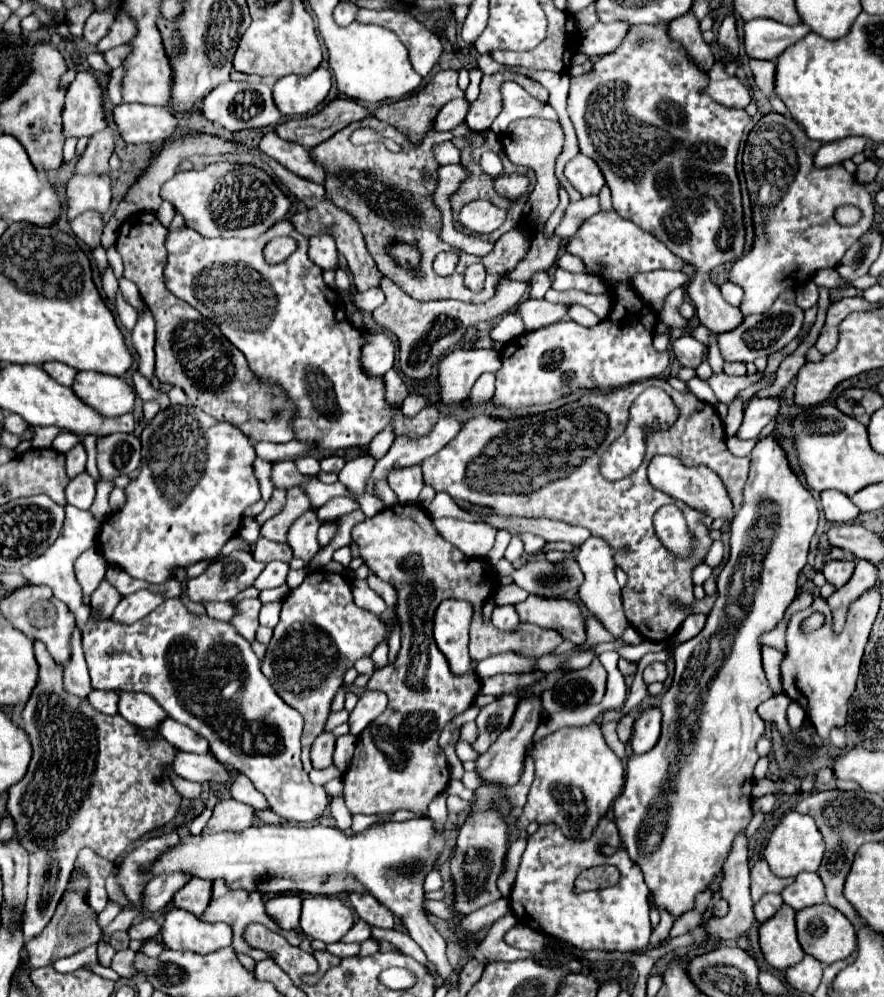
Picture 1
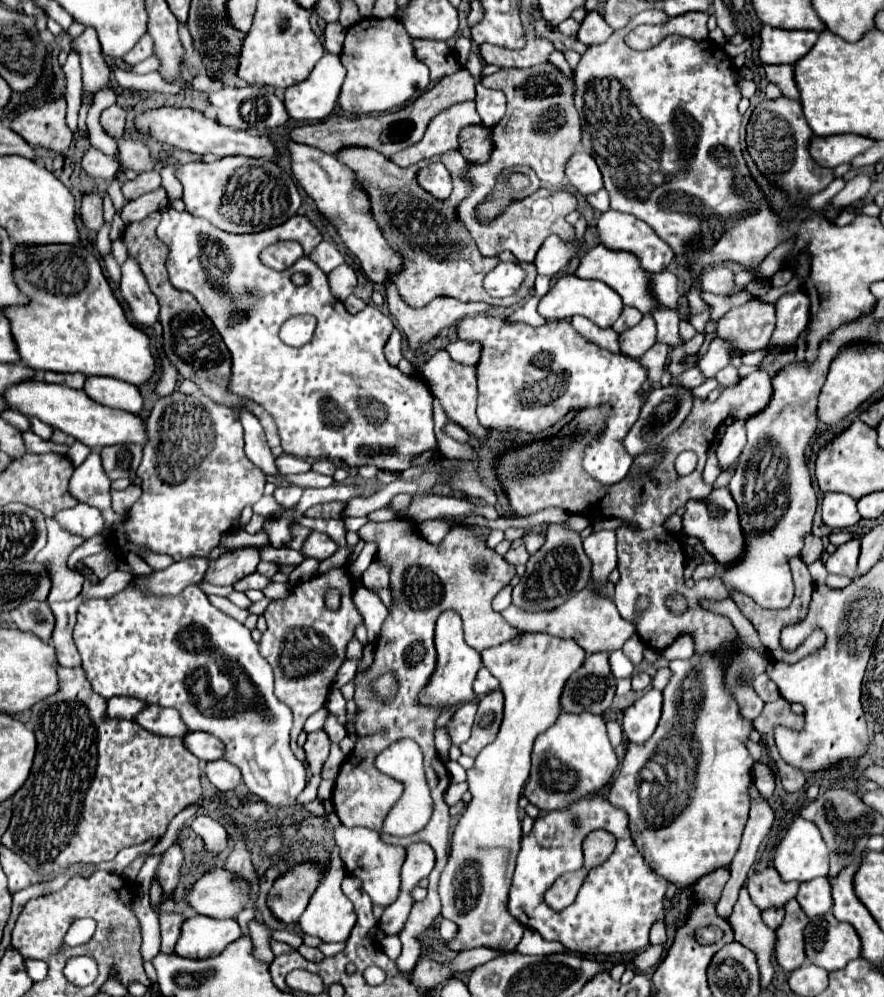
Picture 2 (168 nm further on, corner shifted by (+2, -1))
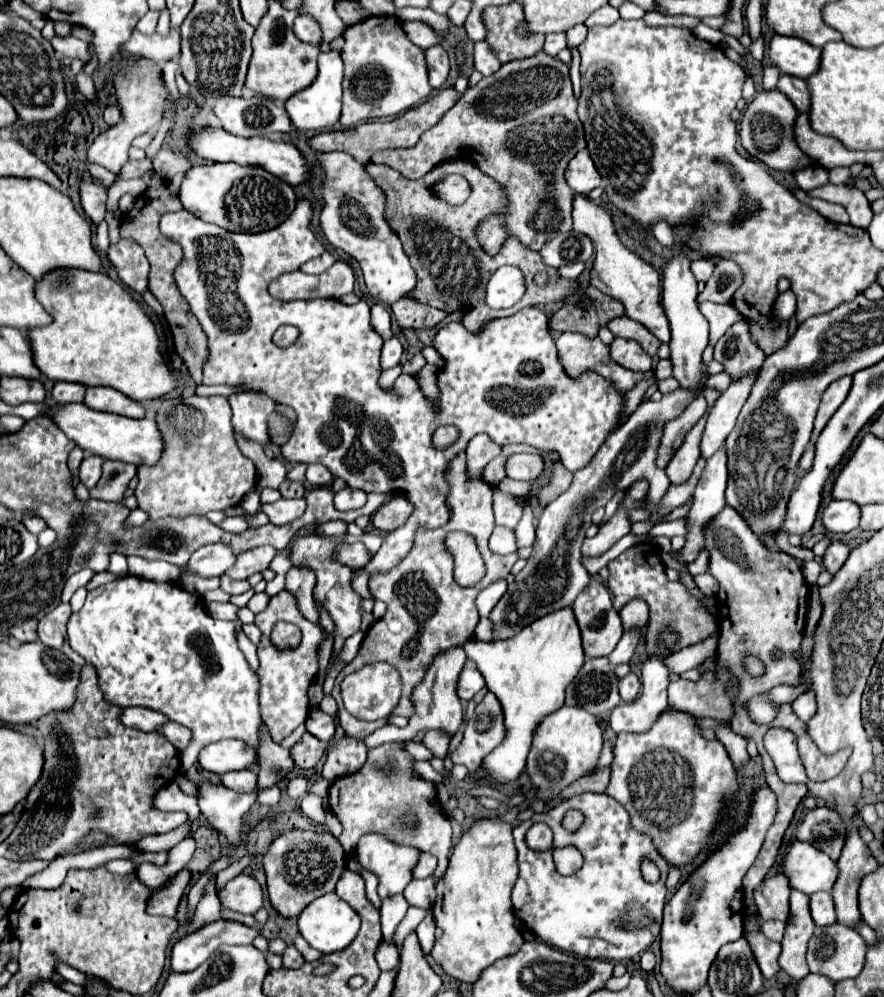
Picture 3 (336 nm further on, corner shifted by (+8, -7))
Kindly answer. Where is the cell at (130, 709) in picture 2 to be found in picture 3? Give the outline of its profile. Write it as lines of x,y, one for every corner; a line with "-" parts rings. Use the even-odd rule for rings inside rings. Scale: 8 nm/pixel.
126,707
120,715
120,721
124,723
124,727
132,727
138,731
154,731
156,727
166,723
164,715
146,707

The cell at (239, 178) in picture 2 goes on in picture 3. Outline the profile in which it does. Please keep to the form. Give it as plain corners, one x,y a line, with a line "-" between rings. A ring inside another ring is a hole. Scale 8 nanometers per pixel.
212,163
212,165
192,167
184,175
184,181
182,181
178,197
180,197
182,207
186,211
190,211
192,215
196,215
198,219
202,219
206,223
220,225
220,227
224,227
226,231
232,231
232,233
262,233
262,231
270,231
270,229
278,227
280,223
284,223
288,219
288,215
296,207
296,195
294,195
292,185
288,185
282,179
278,179
276,175
270,175
268,171
264,171
260,167
242,167
238,163

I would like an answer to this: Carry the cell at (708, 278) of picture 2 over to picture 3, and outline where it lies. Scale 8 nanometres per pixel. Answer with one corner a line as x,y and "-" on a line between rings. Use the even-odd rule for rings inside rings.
696,259
692,263
692,273
698,283
706,283
714,273
714,261
712,259

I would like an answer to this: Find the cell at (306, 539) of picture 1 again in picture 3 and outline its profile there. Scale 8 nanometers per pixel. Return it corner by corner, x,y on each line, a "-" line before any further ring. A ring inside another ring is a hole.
354,543
354,545
336,545
334,547
334,555
332,555
338,563
346,565
346,567
364,567
370,559
366,547
362,543

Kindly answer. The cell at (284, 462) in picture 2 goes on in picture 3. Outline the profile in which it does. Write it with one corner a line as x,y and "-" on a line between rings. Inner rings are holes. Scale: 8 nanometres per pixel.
236,435
238,439
238,447
244,455
248,455
258,471
258,485
260,487
274,487
278,489
280,484
285,480
287,470
280,459
268,459
262,451
260,445
256,443
244,443
244,439
240,439
240,435

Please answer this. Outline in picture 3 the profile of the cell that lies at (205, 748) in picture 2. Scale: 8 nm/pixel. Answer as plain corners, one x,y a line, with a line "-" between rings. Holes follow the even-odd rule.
236,739
208,743
200,751
198,763
202,769
212,771
212,773
250,769
252,767
252,749
244,747
244,743
240,743

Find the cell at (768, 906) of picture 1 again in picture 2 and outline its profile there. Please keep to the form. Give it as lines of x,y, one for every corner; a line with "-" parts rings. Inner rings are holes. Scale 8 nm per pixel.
776,907
774,909
766,909
766,911
762,911
762,919
770,929
778,929
782,919
784,919
784,909
782,907
780,909
776,909

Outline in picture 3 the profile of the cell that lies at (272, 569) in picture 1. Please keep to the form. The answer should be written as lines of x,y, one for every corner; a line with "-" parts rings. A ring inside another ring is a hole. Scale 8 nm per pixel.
222,575
220,577
220,589
228,595
240,595
240,593
248,591
250,585
248,585
248,581
234,581
234,579
228,579
226,575

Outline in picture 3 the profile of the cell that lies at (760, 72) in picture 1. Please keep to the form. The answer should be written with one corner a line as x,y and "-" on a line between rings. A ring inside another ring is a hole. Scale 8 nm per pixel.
782,73
780,79
778,79
776,89
780,93
784,93
794,103
794,107
800,113
808,113
808,89
806,89
806,81
804,79

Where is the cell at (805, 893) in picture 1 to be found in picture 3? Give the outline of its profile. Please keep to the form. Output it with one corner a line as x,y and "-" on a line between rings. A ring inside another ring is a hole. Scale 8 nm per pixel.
818,891
814,895
810,895
810,913
816,925
824,927
824,925
832,925
836,921
836,913
834,913
834,901
830,897
830,893

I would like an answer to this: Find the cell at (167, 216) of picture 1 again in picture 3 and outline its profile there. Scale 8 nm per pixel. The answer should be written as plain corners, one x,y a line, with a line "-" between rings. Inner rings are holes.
162,147
158,151
158,155
154,157
152,165
154,165
156,175
160,175
162,179
172,179
176,173
184,173
184,171
188,171
192,167
190,161
184,155
174,153
168,147

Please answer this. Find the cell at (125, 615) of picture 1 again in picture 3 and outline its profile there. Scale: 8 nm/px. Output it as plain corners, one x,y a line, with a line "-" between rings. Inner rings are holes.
204,545
200,547
186,565
186,571
196,573
200,577
220,577
234,563
234,555
228,547
220,545

